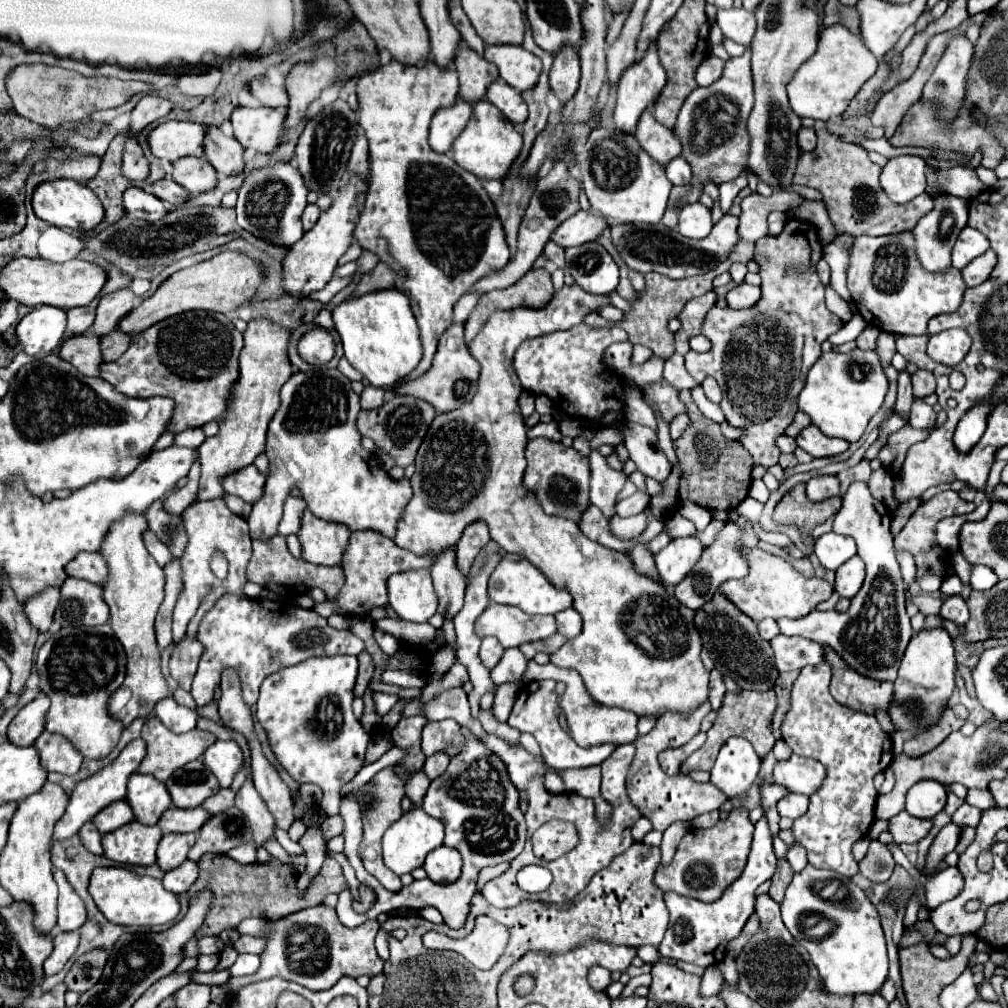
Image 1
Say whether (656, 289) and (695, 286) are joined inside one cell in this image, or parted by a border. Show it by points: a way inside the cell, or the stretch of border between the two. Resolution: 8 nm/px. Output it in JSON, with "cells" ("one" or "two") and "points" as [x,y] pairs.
{"cells":"one","points":[[675,285]]}

